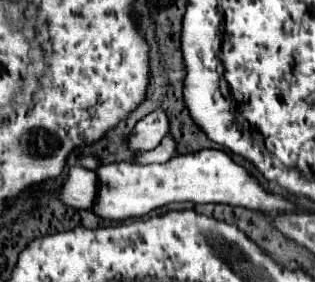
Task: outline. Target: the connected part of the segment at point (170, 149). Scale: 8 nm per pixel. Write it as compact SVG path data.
M166 135L156 149L146 151L144 155L140 155L138 161L140 163L166 163L174 155L178 155L178 143L176 143L176 139L172 135Z

